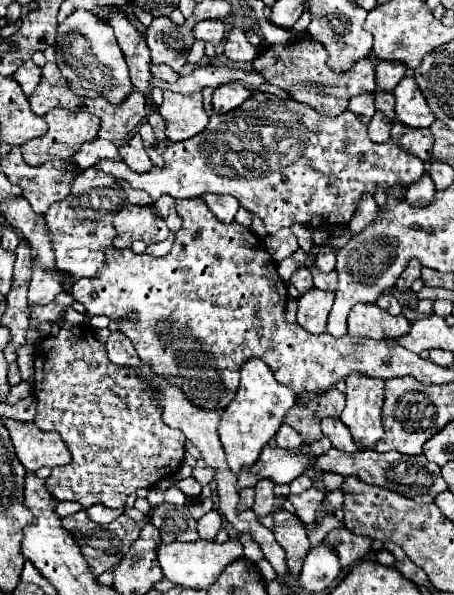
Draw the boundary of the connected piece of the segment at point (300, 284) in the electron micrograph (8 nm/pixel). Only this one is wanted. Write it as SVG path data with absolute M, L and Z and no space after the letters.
M296 268L296 272L294 272L292 278L290 278L290 284L292 284L300 294L304 294L306 290L310 290L310 288L312 288L310 270L308 270L308 268Z

